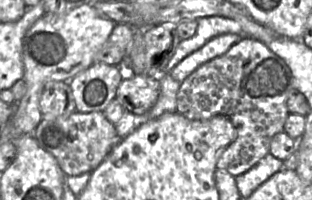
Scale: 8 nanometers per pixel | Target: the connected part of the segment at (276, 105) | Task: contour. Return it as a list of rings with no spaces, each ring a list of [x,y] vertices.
[[[242,37],[225,54],[204,63],[183,81],[177,94],[177,113],[190,120],[208,120],[217,115],[230,119],[236,129],[236,138],[220,154],[216,168],[236,177],[251,169],[267,155],[272,138],[284,131],[284,124],[290,114],[287,99],[293,89],[293,75],[285,61],[265,43],[251,37]]]

